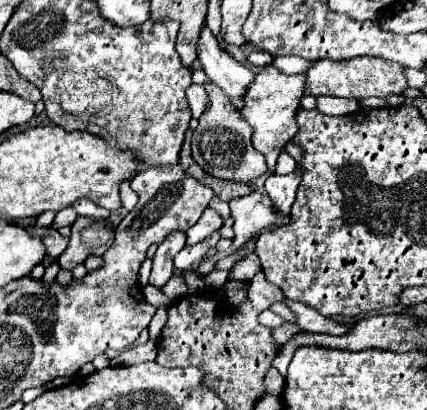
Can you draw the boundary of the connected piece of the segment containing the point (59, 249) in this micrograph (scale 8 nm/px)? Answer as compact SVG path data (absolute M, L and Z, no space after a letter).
M30 226L28 230L32 230L32 234L40 234L40 238L44 238L46 244L46 252L52 258L60 258L60 254L68 248L68 238L64 238L58 230L54 228L40 228L40 226Z

